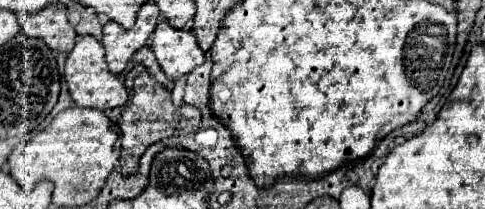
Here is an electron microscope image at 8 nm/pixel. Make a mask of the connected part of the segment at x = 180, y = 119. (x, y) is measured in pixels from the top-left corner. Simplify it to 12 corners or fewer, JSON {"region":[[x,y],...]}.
{"region":[[143,64],[125,76],[127,104],[109,118],[123,134],[121,172],[153,142],[195,132],[201,112],[173,104]]}

